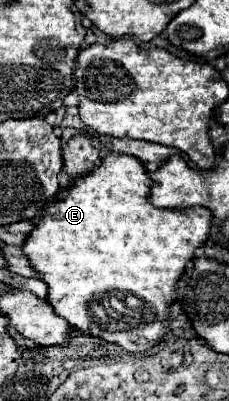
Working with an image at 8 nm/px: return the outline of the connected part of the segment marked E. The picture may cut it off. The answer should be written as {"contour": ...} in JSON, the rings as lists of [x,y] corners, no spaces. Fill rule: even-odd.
{"contour":[[[108,153],[100,167],[76,177],[64,195],[50,203],[22,245],[30,267],[48,285],[48,297],[56,315],[64,317],[74,329],[116,343],[132,353],[152,349],[168,331],[168,305],[174,301],[176,281],[184,273],[194,251],[208,239],[212,213],[206,207],[158,209],[148,205],[148,177],[140,159]]]}

